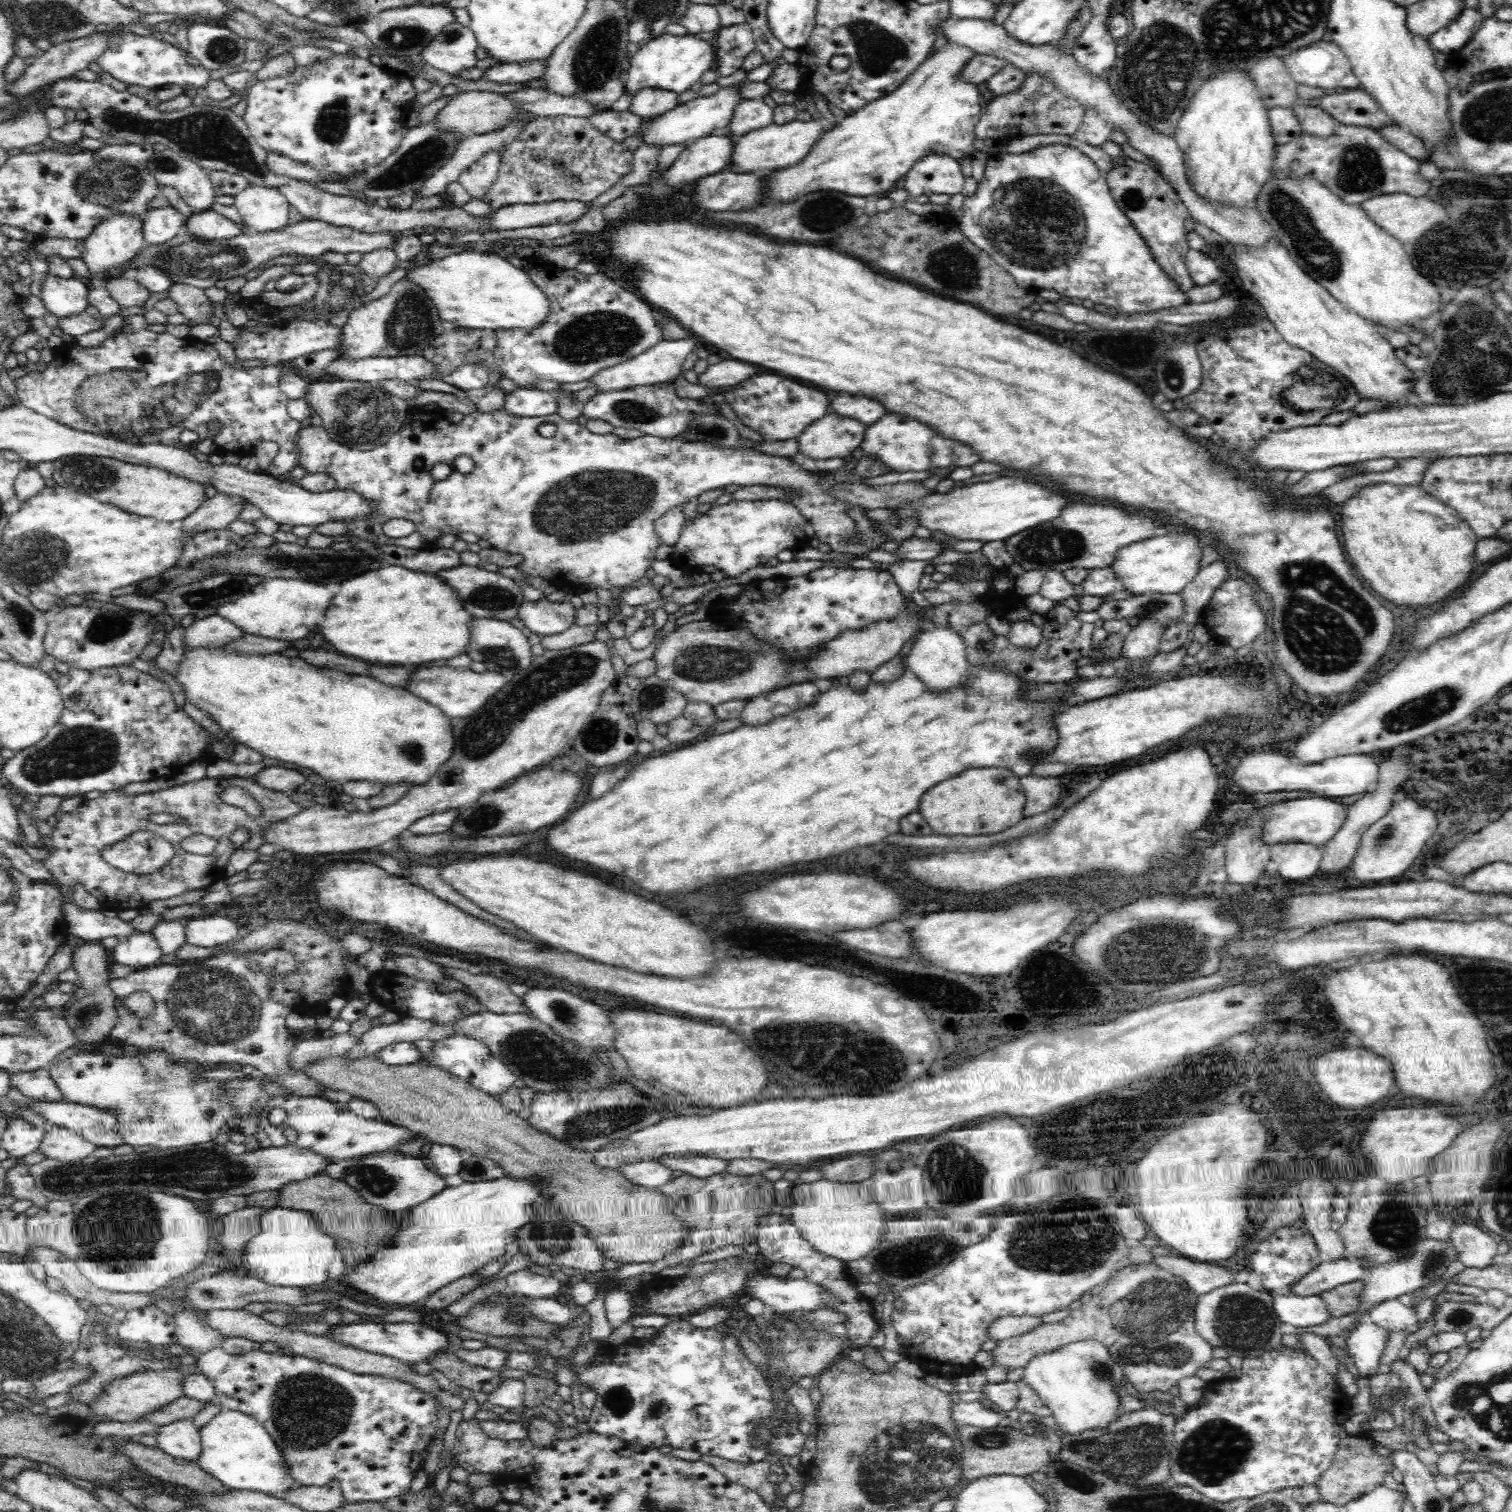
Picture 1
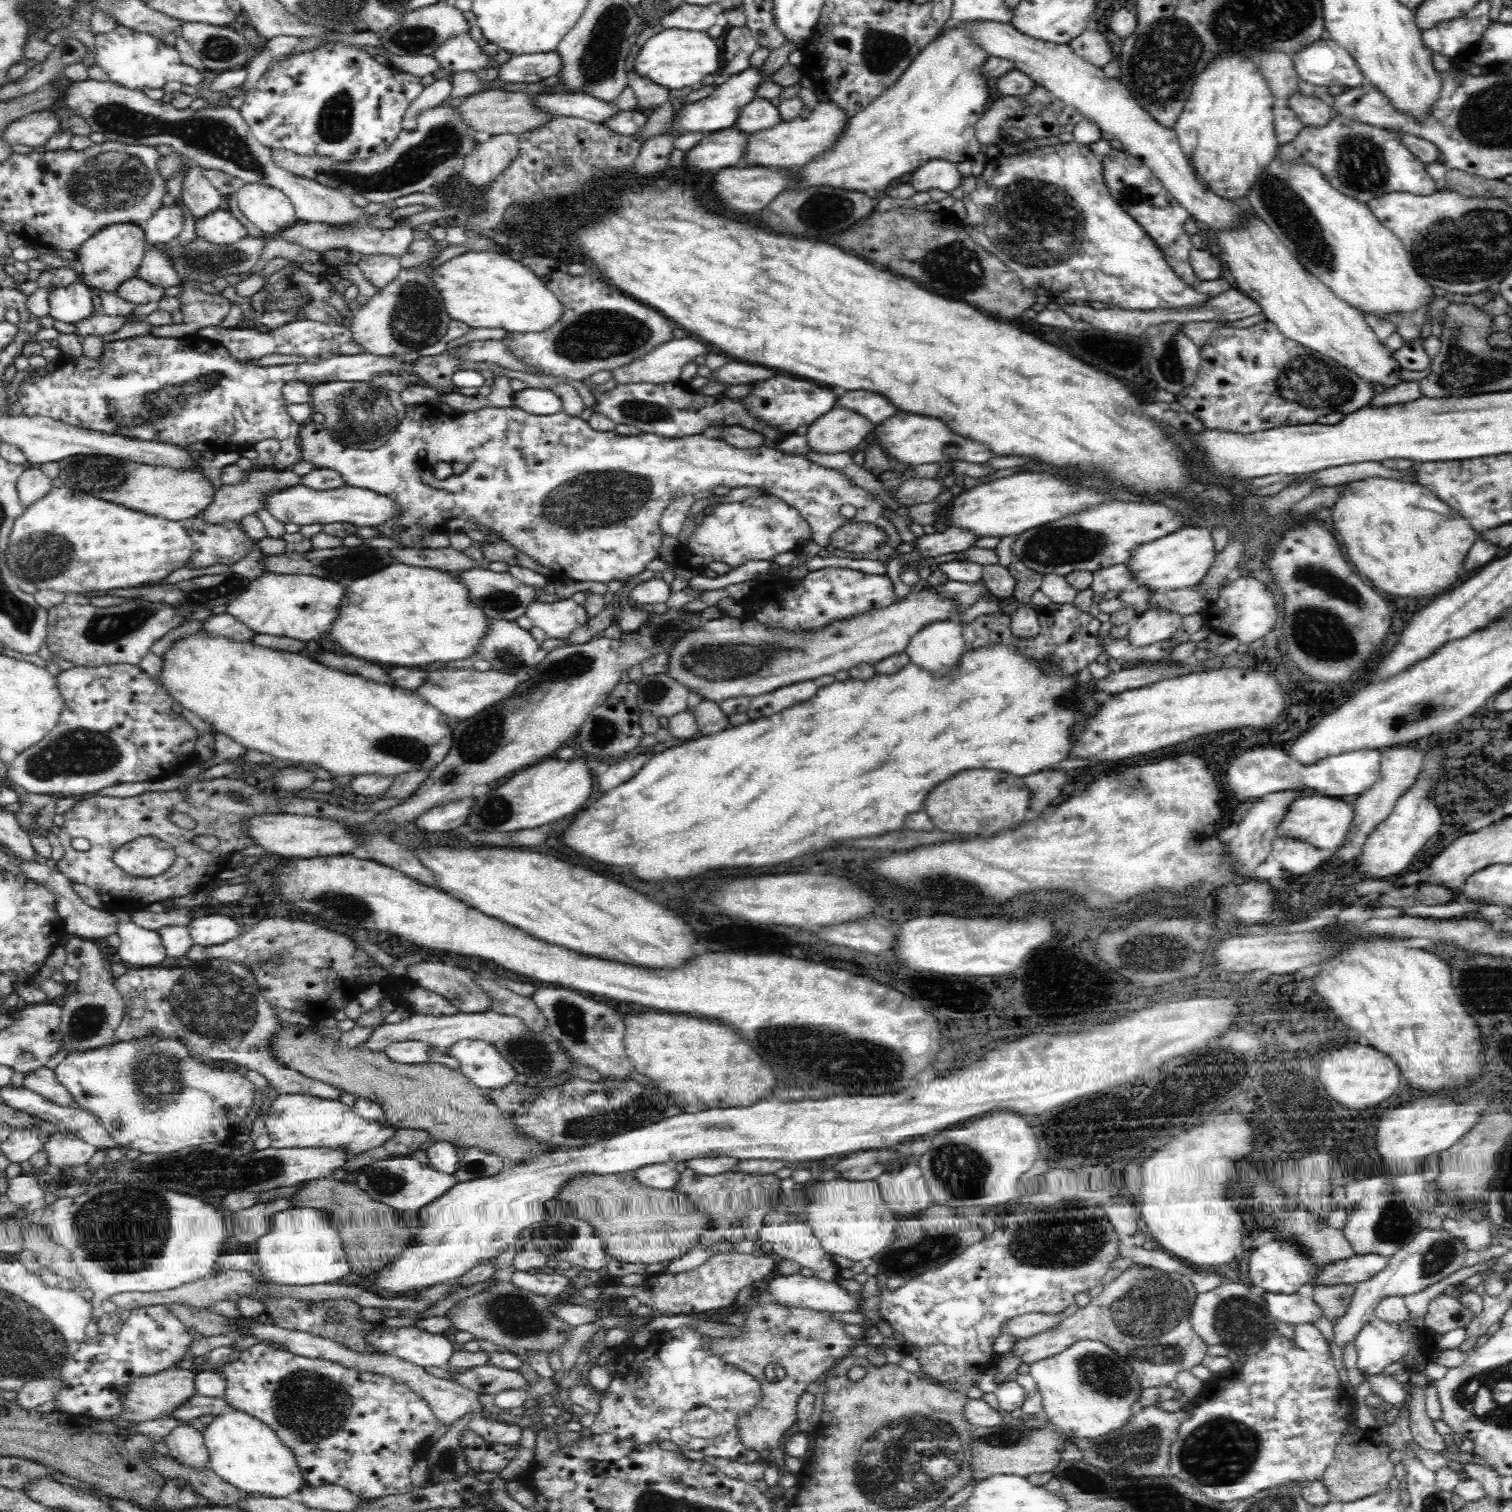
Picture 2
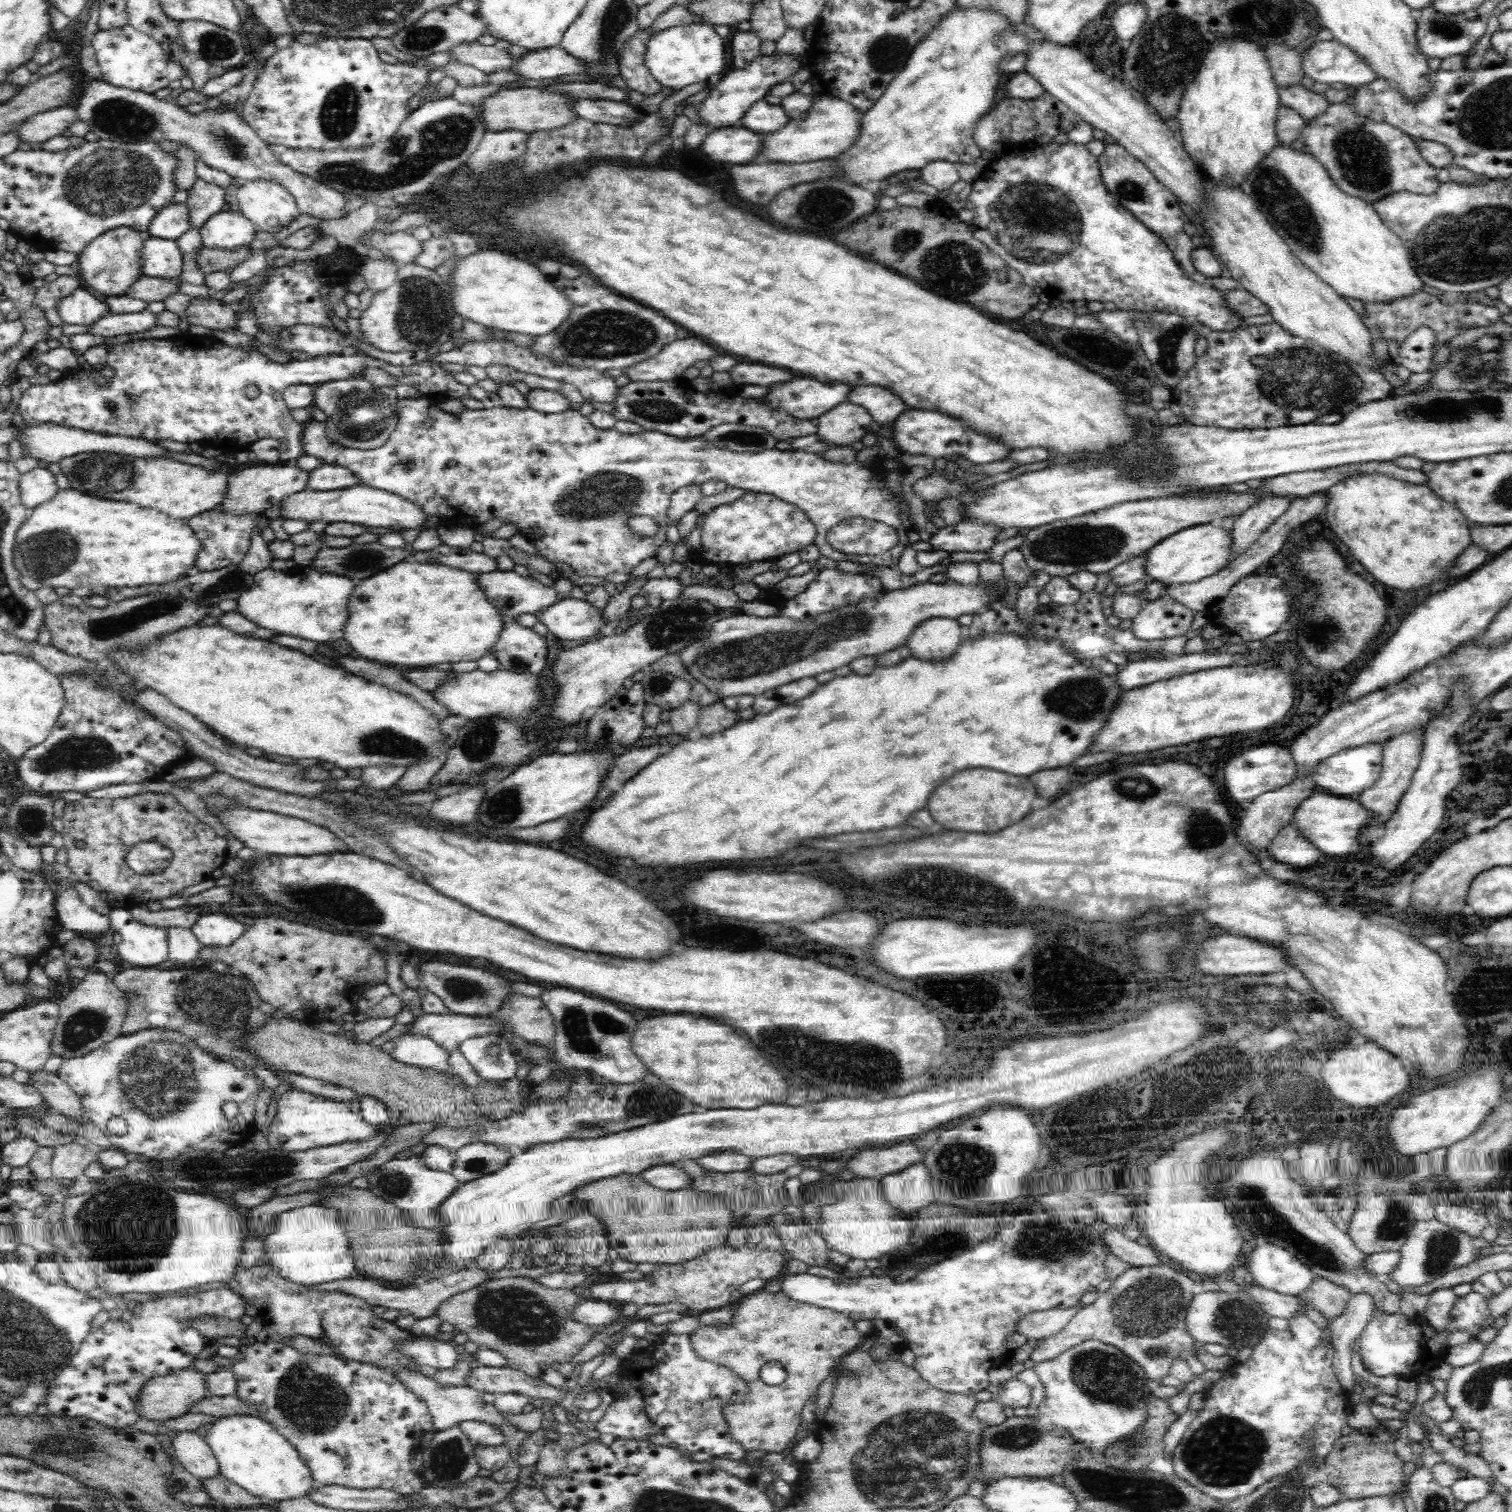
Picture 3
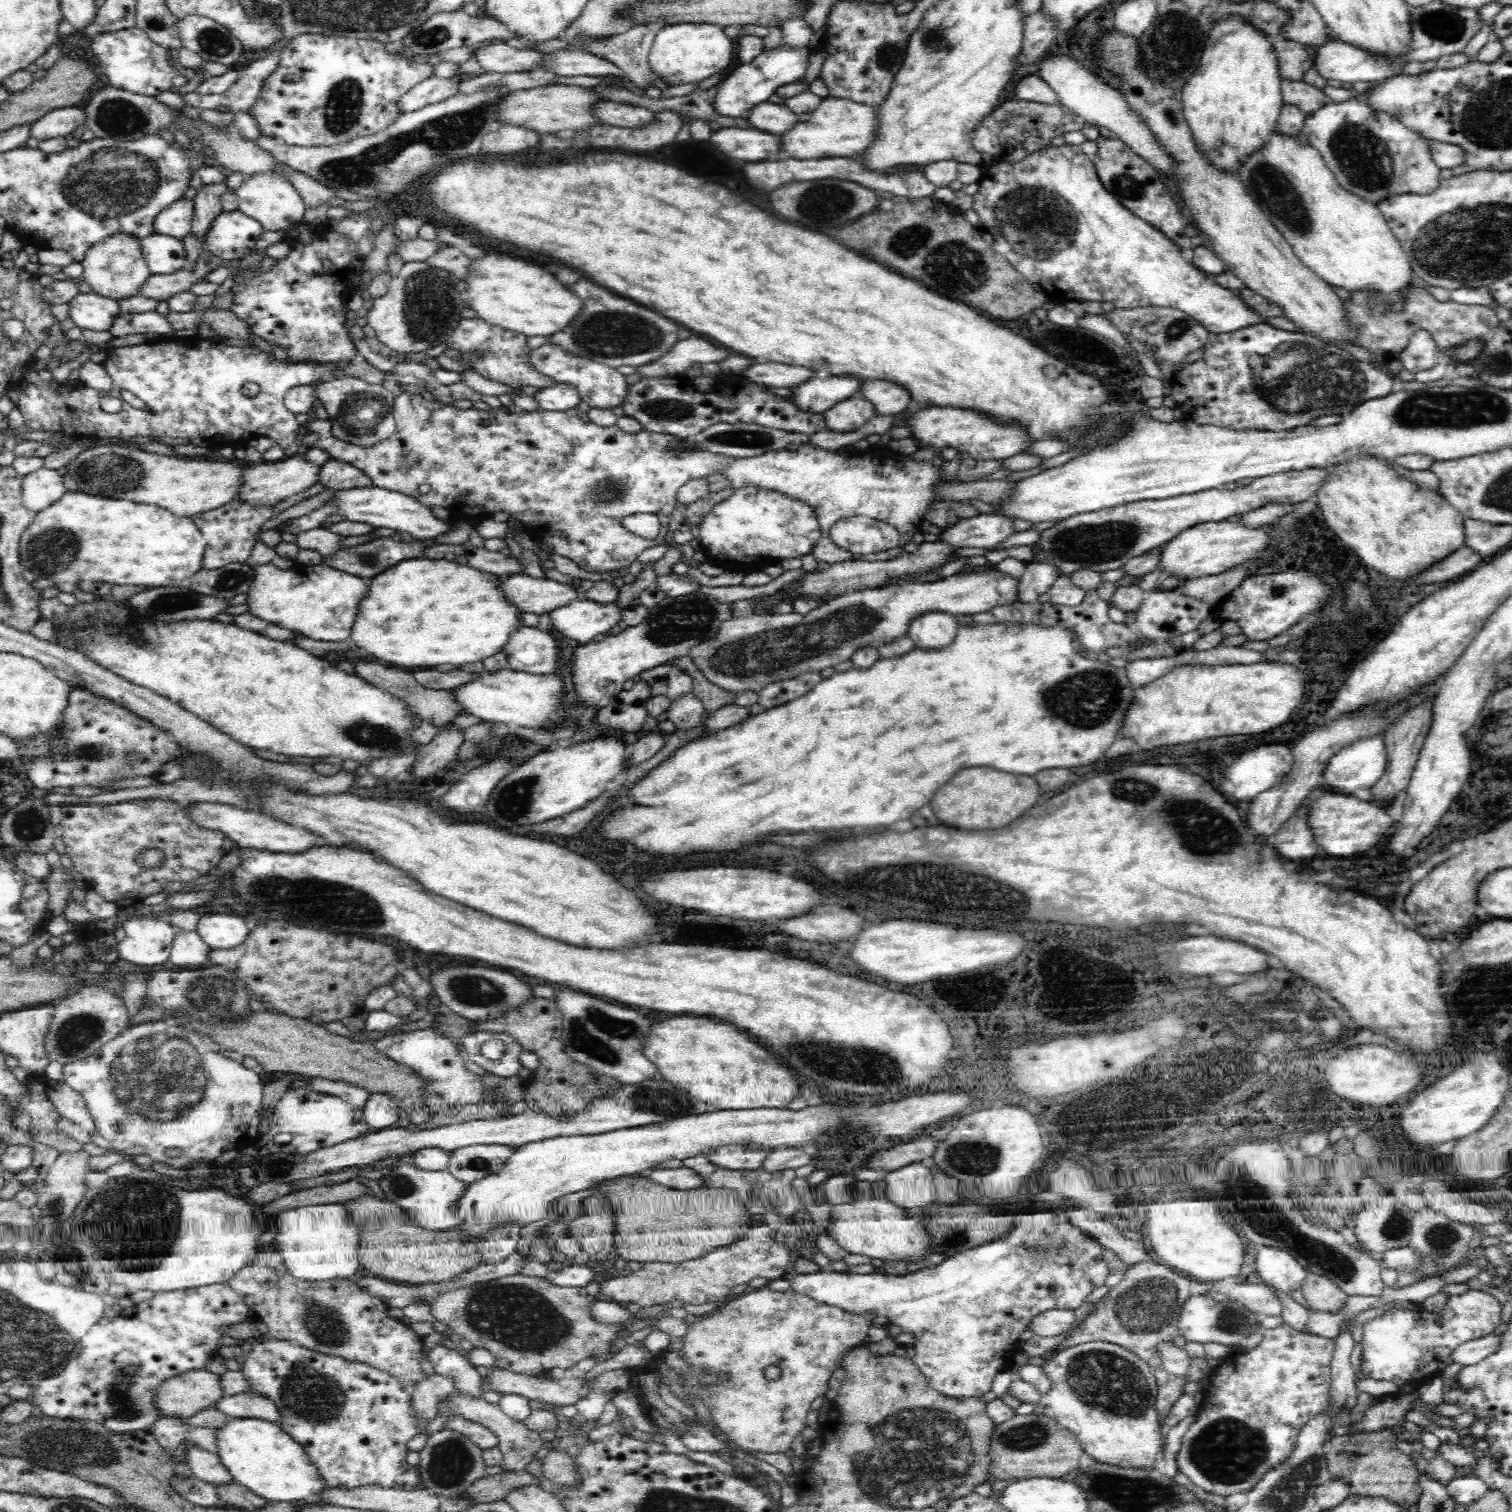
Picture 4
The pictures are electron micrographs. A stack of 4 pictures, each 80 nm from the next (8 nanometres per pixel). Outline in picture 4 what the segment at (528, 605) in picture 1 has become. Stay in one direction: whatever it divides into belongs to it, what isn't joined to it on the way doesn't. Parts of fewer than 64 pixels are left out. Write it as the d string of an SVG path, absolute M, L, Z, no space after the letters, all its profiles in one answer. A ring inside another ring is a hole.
M584 597L570 600L566 606L548 613L550 630L560 632L578 644L591 643L596 634L605 633L620 623L620 609L611 603L596 603Z

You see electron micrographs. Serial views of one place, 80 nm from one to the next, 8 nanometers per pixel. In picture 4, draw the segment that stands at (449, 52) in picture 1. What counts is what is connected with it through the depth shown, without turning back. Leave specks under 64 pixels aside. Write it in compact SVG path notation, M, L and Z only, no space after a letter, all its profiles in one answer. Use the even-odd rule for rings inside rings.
M503 43L480 46L472 51L484 72L528 72L532 70L544 54L526 47L518 49Z

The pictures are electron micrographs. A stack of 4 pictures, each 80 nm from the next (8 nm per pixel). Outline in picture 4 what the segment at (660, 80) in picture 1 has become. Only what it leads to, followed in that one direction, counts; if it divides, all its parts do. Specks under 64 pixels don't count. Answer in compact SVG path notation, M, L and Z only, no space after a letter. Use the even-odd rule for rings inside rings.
M680 23L664 25L657 32L649 52L648 62L656 78L660 78L668 86L680 86L681 84L696 84L720 72L727 73L734 65L734 54L735 40L726 36L723 27L712 23Z

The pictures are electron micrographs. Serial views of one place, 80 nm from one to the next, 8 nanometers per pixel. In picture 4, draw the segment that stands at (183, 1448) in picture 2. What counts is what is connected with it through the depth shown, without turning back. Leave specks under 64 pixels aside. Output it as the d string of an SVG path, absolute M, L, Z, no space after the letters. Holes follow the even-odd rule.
M186 1446L182 1460L191 1470L192 1476L204 1482L210 1484L233 1482L230 1471L220 1463L218 1455L204 1450L201 1446Z

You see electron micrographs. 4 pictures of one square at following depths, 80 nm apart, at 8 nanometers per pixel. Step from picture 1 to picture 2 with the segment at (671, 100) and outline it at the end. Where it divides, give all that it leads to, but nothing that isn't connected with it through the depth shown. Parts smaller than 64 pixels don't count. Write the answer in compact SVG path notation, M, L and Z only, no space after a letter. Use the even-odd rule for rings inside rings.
M634 70L627 74L629 86L635 93L636 111L644 113L647 110L656 110L666 102L672 100L669 90L652 83L648 77L640 77L634 73Z

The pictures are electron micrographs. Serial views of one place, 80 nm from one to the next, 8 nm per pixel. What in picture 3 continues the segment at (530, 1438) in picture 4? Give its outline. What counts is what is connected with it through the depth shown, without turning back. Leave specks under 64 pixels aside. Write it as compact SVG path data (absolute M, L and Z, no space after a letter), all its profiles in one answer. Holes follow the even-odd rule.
M402 1368L388 1369L388 1371L394 1374L394 1377L399 1379L401 1383L404 1383L404 1386L408 1390L411 1390L418 1398L422 1399L427 1404L434 1421L435 1433L450 1429L452 1426L468 1420L481 1420L484 1423L498 1427L500 1431L504 1431L505 1437L507 1438L505 1445L509 1448L511 1454L509 1461L505 1464L503 1469L491 1472L487 1475L496 1483L509 1483L517 1480L520 1468L514 1463L514 1458L516 1458L516 1454L518 1454L518 1446L522 1444L522 1440L526 1438L527 1434L515 1428L510 1422L507 1422L506 1419L504 1419L504 1415L502 1415L493 1404L486 1403L482 1399L483 1393L456 1380L451 1380L449 1384L440 1384L432 1377L424 1375L420 1369L412 1370Z

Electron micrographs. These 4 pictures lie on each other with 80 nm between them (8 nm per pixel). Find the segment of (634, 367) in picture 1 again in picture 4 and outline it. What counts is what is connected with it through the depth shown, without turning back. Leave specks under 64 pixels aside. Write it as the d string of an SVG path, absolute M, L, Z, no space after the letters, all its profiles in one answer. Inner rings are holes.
M691 337L678 340L671 350L664 352L663 356L635 367L641 379L643 378L666 378L668 375L682 374L696 362L718 363L732 354L726 348L718 348L705 339Z

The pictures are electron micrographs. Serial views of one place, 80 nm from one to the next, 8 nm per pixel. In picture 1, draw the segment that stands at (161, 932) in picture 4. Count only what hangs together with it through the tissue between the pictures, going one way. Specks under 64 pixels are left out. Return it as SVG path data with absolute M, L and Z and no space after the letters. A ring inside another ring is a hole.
M134 931L132 935L118 938L117 945L109 950L108 955L111 956L110 962L113 962L113 965L122 964L122 966L128 966L128 968L135 971L159 964L159 958L162 956L162 951L152 935Z

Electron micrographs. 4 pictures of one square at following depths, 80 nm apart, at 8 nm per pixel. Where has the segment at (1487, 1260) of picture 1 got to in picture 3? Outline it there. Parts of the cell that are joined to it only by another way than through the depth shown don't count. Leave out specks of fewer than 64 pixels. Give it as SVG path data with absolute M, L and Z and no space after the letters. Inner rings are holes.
M1434 1198L1431 1200L1433 1208L1436 1210L1436 1218L1438 1221L1442 1222L1442 1224L1454 1228L1456 1230L1460 1229L1460 1232L1468 1235L1470 1239L1475 1239L1481 1236L1482 1231L1489 1226L1489 1221L1482 1216L1482 1214L1474 1212L1474 1210L1471 1210L1471 1208L1467 1208L1464 1210L1464 1208L1458 1206L1451 1206L1447 1202L1447 1200L1439 1199L1434 1201Z

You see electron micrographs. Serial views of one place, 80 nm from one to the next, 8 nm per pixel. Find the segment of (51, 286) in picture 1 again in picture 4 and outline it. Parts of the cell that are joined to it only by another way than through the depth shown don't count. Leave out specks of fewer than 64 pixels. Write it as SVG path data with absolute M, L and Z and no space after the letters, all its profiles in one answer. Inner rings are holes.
M94 291L79 292L68 304L68 318L78 328L88 330L108 330L113 319L121 314L116 301L103 298Z

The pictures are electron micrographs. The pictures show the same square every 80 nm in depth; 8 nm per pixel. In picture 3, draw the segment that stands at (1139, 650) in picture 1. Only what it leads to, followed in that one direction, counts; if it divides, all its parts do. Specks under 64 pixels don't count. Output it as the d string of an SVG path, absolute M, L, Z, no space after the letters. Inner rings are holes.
M1172 597L1158 598L1143 605L1133 618L1130 631L1138 641L1174 638L1190 630L1193 613Z

